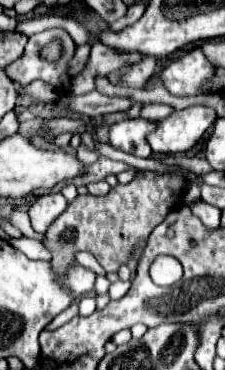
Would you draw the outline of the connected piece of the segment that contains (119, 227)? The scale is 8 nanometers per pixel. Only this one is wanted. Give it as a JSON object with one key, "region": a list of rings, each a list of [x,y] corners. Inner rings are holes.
{"region":[[[138,172],[138,178],[132,180],[130,184],[118,184],[112,188],[106,196],[76,196],[72,204],[52,222],[48,234],[46,234],[46,246],[52,250],[52,266],[56,270],[64,270],[64,266],[70,266],[74,262],[74,252],[78,250],[88,250],[96,256],[96,260],[102,264],[106,272],[116,272],[120,268],[120,254],[132,246],[132,242],[140,242],[140,238],[148,238],[154,226],[158,226],[172,208],[182,204],[182,198],[186,194],[186,180],[180,174],[158,174],[158,172]]]}

